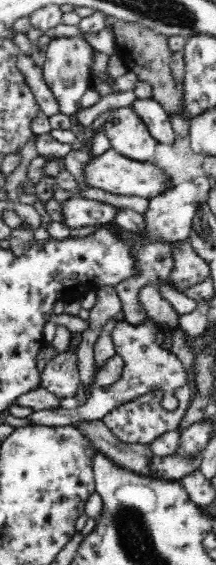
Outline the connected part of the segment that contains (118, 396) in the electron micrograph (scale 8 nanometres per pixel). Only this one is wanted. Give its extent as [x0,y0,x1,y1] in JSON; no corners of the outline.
[28,319,189,426]

